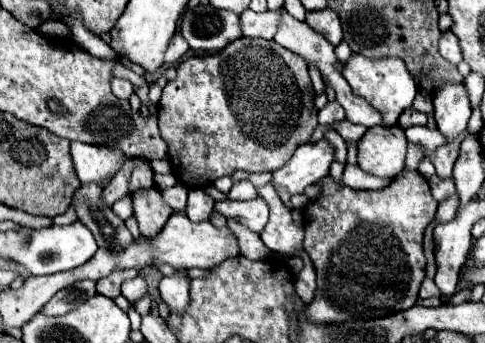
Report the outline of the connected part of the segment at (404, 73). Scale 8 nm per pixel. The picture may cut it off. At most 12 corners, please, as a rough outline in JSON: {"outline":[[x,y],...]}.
{"outline":[[352,54],[342,76],[388,126],[412,106],[402,58]]}

